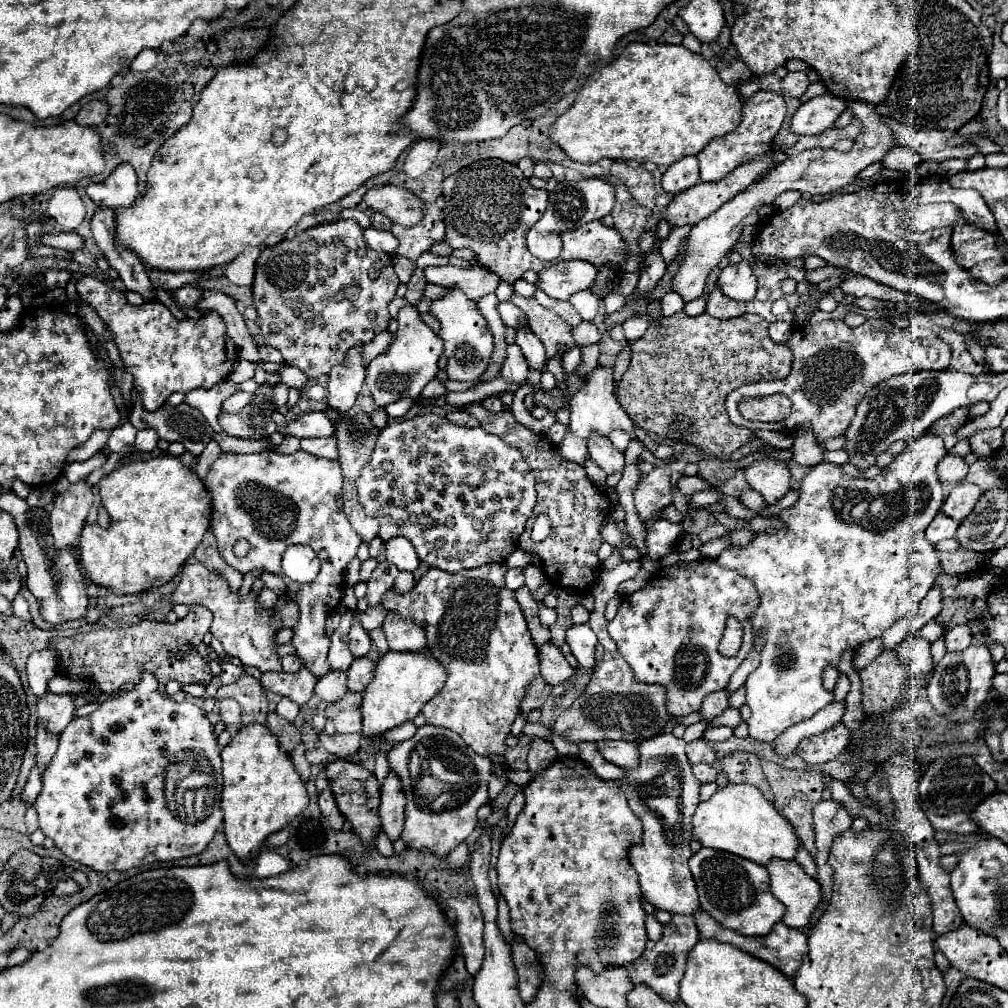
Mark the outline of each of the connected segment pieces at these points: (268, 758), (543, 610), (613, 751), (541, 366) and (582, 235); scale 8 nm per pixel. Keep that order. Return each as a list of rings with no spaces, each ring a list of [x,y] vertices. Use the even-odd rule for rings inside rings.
[[[243,726],[221,750],[221,758],[225,780],[221,792],[221,810],[225,814],[223,832],[233,854],[243,864],[249,864],[271,834],[283,830],[299,812],[303,812],[309,796],[291,758],[279,752],[277,738],[265,726]]]
[[[543,601],[537,602],[539,607],[539,619],[541,623],[550,628],[557,620],[557,613],[555,609],[547,608],[543,605]]]
[[[597,740],[597,750],[603,754],[603,758],[619,768],[635,768],[639,762],[637,746],[631,742],[619,742],[619,740]]]
[[[519,328],[515,344],[521,348],[521,352],[523,352],[523,356],[525,356],[531,370],[537,370],[537,372],[545,370],[545,362],[547,362],[545,348],[533,332],[527,332],[527,330]]]
[[[589,222],[575,230],[567,230],[561,234],[563,250],[555,262],[581,258],[597,268],[605,262],[611,262],[615,268],[625,258],[625,242],[617,234],[615,228],[607,228],[601,222]]]

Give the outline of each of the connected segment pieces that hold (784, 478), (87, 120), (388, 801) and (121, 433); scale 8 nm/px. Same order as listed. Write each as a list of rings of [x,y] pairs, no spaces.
[[[763,458],[761,462],[753,462],[745,468],[745,478],[769,504],[775,504],[791,488],[791,468],[783,460]]]
[[[93,100],[79,110],[75,122],[81,126],[97,126],[105,120],[105,116],[107,116],[107,104],[103,100]]]
[[[389,772],[383,788],[381,788],[381,804],[379,804],[379,816],[381,816],[381,828],[389,836],[391,842],[395,842],[403,832],[403,810],[405,810],[405,792],[401,788],[401,782],[393,772]]]
[[[123,422],[121,426],[117,426],[109,436],[109,442],[107,442],[109,450],[121,454],[121,458],[133,456],[135,454],[135,448],[133,448],[135,446],[135,432],[137,430],[129,422]]]

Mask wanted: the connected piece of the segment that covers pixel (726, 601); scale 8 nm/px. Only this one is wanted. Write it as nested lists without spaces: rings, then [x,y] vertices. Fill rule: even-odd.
[[[711,558],[679,562],[679,564],[665,568],[665,574],[659,574],[657,578],[653,578],[651,584],[647,584],[643,590],[623,596],[617,616],[609,622],[609,634],[615,640],[621,656],[631,666],[631,670],[639,682],[665,686],[667,712],[673,716],[687,716],[687,714],[699,710],[701,700],[707,694],[723,690],[727,686],[731,674],[747,658],[747,654],[753,646],[753,630],[751,630],[749,616],[757,608],[757,604],[759,604],[759,596],[757,596],[753,582],[743,578],[735,570],[725,570]],[[729,616],[735,616],[743,626],[741,650],[731,658],[723,656],[717,650]]]

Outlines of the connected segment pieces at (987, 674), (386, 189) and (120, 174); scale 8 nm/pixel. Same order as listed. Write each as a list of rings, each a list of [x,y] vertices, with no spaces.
[[[971,644],[963,652],[947,652],[945,658],[935,666],[935,674],[927,686],[927,698],[933,704],[935,712],[949,722],[967,722],[973,714],[985,704],[995,666],[989,654],[989,648],[983,644]]]
[[[393,184],[367,190],[363,202],[401,226],[413,226],[423,216],[423,202],[413,192]]]
[[[119,164],[107,180],[99,184],[89,184],[87,194],[97,206],[109,208],[131,206],[139,194],[135,168],[131,168],[131,164]]]

